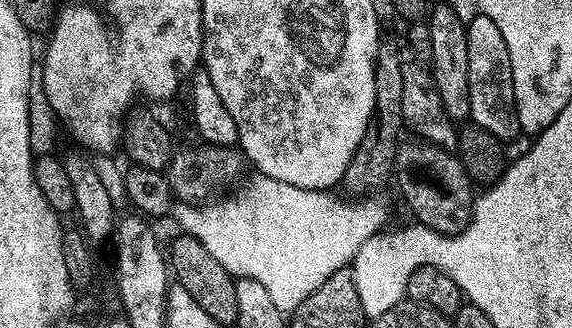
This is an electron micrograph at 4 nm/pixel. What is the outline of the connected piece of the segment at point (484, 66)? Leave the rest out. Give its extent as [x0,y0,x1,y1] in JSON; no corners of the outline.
[466,16,520,143]

